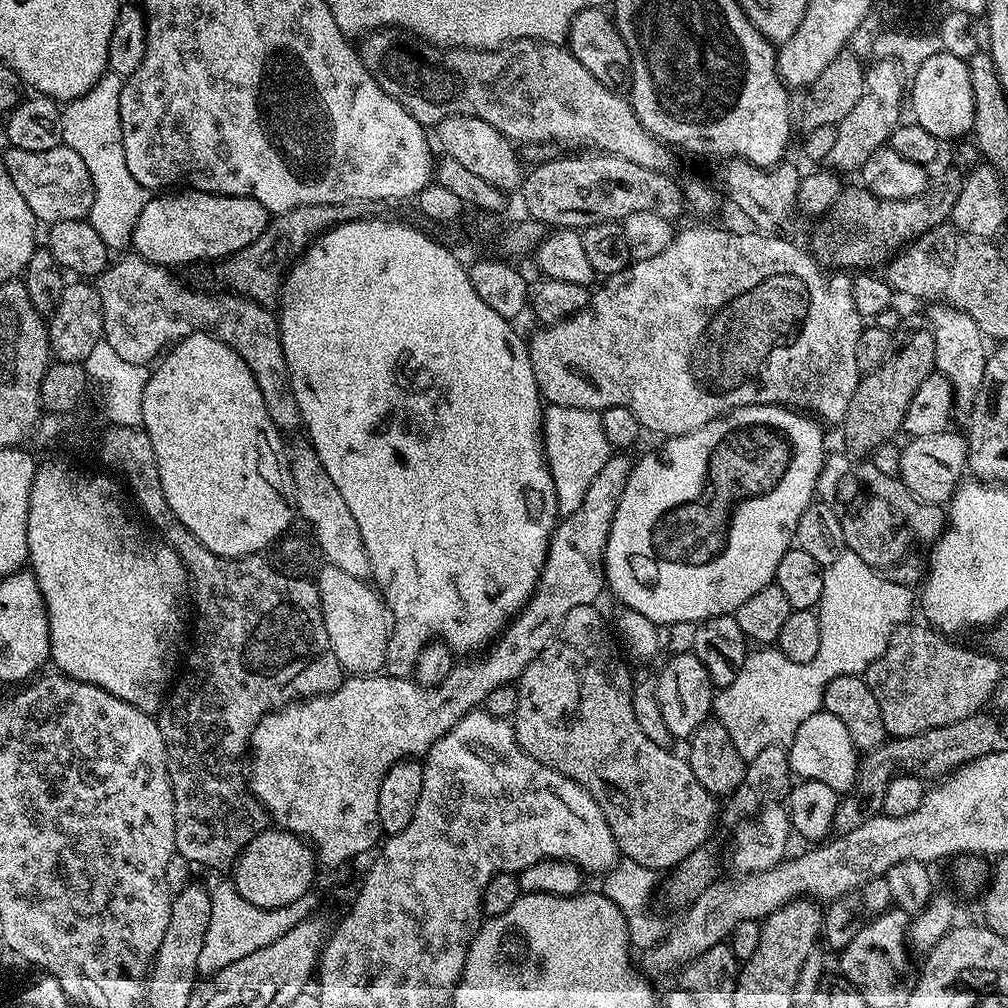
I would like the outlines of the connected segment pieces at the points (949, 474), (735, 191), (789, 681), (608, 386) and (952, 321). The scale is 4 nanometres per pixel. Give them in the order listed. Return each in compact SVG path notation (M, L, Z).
M952 431L911 437L906 445L901 447L899 479L920 501L945 505L951 501L963 481L962 474L965 475L967 469L968 443L961 433L958 435Z
M728 158L720 168L719 191L732 199L732 204L744 216L753 220L755 227L760 230L776 230L780 223L793 211L797 211L798 190L802 172L799 172L789 162L781 162L772 168L759 168L749 160Z
M845 551L838 558L838 562L824 568L822 582L822 598L819 607L824 612L819 613L821 641L818 642L818 654L805 664L794 662L786 658L779 650L772 646L764 646L759 650L749 651L745 655L742 666L730 686L719 689L714 696L714 716L730 734L730 742L738 746L738 754L742 754L745 762L754 759L766 746L779 744L787 746L794 738L798 726L810 718L810 714L821 711L824 703L826 686L839 676L854 676L868 671L874 661L879 660L888 649L890 638L900 624L909 623L913 619L914 592L909 585L890 582L874 571L858 554Z
M688 228L685 232L677 231L662 254L654 254L654 258L645 260L633 260L618 274L607 277L601 283L604 285L597 292L591 293L589 307L562 322L541 327L541 332L534 333L532 340L530 336L527 341L530 366L534 370L541 397L548 404L575 408L603 410L610 406L626 406L630 414L638 418L641 429L661 432L664 438L684 436L733 408L751 404L783 404L793 410L814 414L815 419L825 425L839 425L850 406L850 398L854 398L854 390L862 375L858 370L858 358L854 358L854 350L858 350L862 317L854 306L852 276L829 274L811 251L804 249L803 252L798 245L776 236L780 234L751 231L727 232L724 228Z
M936 302L928 312L927 327L934 338L936 351L936 372L945 376L952 383L954 394L954 412L957 417L967 418L972 415L972 407L978 398L978 390L982 386L982 378L986 374L988 352L984 343L986 337L980 331L978 322L970 318L970 314L959 312L949 304Z

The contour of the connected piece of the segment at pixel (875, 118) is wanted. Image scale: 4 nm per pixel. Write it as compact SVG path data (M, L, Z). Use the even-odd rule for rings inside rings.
M880 58L874 63L877 64L869 63L864 73L862 98L858 98L850 114L846 114L846 118L842 118L842 122L836 125L838 138L830 149L827 163L840 174L859 173L866 158L870 158L874 150L885 147L891 141L894 130L902 123L900 107L906 104L905 69L895 59Z

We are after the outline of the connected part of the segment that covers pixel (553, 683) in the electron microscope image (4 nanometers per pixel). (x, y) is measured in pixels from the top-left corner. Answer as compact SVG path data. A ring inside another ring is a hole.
M596 604L574 606L574 610L570 610L570 614L566 614L566 622L562 622L558 634L542 650L542 654L538 654L538 658L534 658L534 662L530 662L530 666L526 666L526 670L518 681L517 710L511 721L512 729L516 732L517 742L520 743L526 754L530 754L530 758L542 762L542 766L546 766L566 778L578 782L592 795L594 802L598 802L598 806L614 834L614 842L619 846L623 859L633 860L640 866L653 870L661 870L660 868L671 870L682 862L682 858L686 858L686 854L694 854L694 850L705 847L707 840L704 839L707 838L708 827L711 826L712 819L716 816L718 800L717 797L711 796L704 789L702 782L698 782L698 778L694 778L694 770L690 770L688 761L683 755L675 756L672 750L650 742L650 738L646 738L646 734L642 734L642 729L639 728L638 722L634 718L634 706L632 705L634 679L632 680L627 666L623 664L625 661L614 643L609 622L607 624L604 621L604 616L598 609Z

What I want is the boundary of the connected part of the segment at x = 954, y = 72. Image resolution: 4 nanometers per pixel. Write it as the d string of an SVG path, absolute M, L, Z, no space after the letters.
M943 50L926 58L910 76L910 108L911 104L911 119L922 126L922 130L930 130L934 138L948 142L967 137L974 122L974 89L970 86L967 60Z

